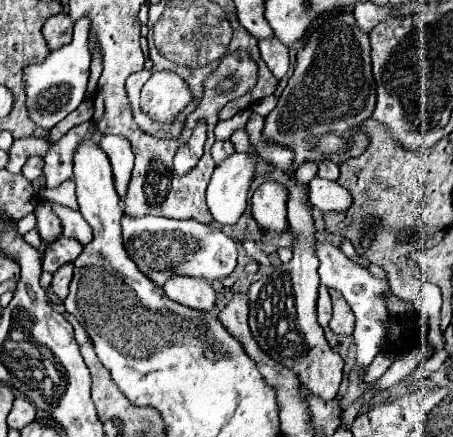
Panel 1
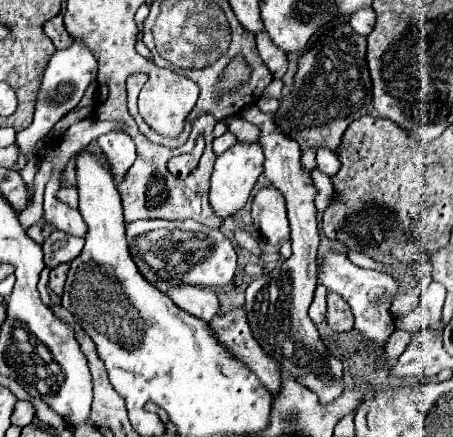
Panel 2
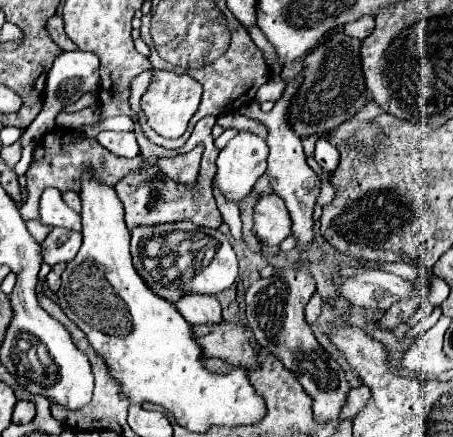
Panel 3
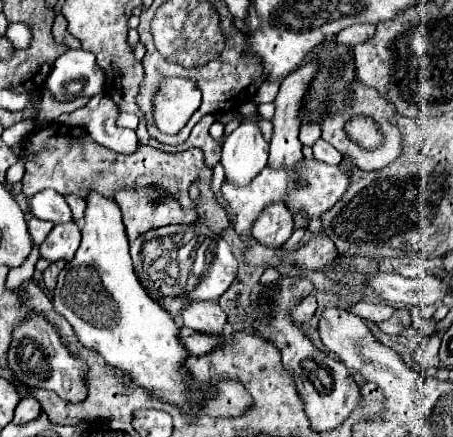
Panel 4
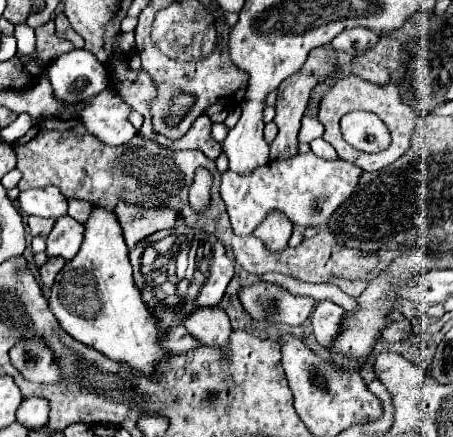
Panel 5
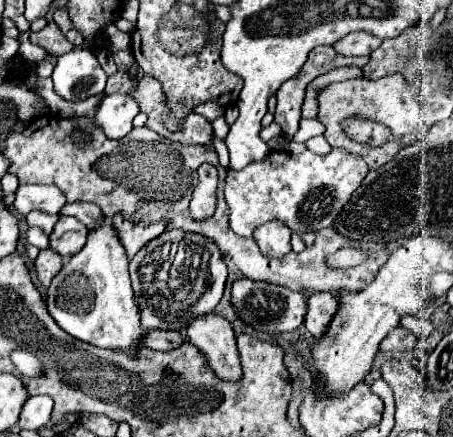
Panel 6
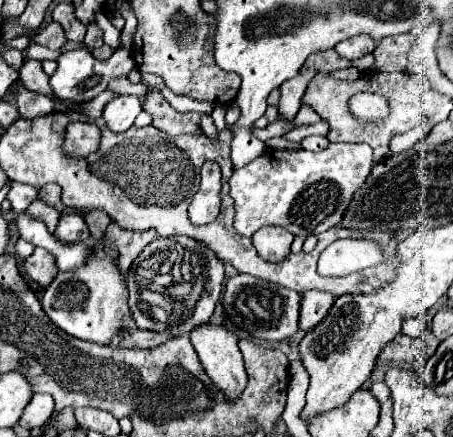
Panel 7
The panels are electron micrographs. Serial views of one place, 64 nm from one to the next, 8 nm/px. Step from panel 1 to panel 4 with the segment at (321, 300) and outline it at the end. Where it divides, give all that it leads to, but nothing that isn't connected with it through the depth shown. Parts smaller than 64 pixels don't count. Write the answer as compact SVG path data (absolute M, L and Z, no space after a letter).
M314 294L306 296L304 300L300 300L298 304L294 304L294 306L290 308L290 316L292 316L292 320L294 320L296 324L308 322L308 320L314 316L314 312L316 312L316 296L314 296Z

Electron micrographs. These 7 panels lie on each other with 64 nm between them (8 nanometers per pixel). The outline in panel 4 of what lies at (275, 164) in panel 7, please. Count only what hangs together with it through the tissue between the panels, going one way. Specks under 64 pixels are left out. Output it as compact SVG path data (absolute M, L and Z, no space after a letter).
M302 158L290 170L290 174L288 174L288 168L268 168L266 166L252 180L252 184L244 186L244 188L236 188L236 184L228 184L228 180L224 180L220 192L234 214L236 234L244 234L252 228L254 220L260 218L262 208L266 208L268 204L274 204L274 202L282 202L294 214L302 212L302 216L306 220L320 218L324 212L328 212L328 208L332 208L340 200L340 196L344 196L344 192L348 190L348 184L350 184L350 172L346 172L344 168L332 166L332 164L322 164L314 158Z

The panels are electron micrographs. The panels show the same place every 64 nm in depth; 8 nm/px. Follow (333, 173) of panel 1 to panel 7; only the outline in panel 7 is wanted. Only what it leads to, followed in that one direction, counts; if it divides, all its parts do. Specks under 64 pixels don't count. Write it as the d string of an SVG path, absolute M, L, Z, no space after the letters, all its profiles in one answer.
M308 136L300 142L304 150L324 150L328 146L328 140L324 136Z

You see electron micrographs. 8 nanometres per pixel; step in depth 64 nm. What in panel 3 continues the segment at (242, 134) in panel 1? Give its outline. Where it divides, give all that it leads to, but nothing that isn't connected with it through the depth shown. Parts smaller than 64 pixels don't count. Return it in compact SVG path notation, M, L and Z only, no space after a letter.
M238 112L234 114L222 114L218 120L216 120L222 128L236 128L236 130L250 130L262 138L266 138L266 126L260 124L258 120L250 120Z

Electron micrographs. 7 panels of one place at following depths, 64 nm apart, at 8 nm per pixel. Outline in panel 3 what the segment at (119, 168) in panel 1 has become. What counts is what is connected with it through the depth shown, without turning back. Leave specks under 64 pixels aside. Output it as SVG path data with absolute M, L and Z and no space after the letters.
M106 130L106 132L98 132L96 140L104 148L108 148L112 154L116 154L116 156L134 158L136 152L140 152L134 132L112 132L112 130Z

